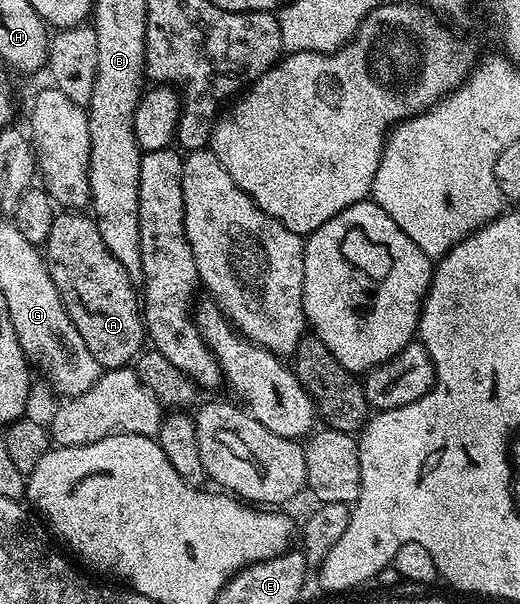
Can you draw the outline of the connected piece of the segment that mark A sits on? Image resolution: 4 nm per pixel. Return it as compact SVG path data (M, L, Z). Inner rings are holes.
M63 210L56 215L53 226L49 229L49 238L45 245L47 269L53 278L53 286L57 286L57 294L61 298L61 302L73 322L73 326L77 326L77 334L81 334L81 339L85 342L85 346L89 346L89 354L93 354L93 358L97 358L100 369L125 368L140 355L141 349L144 347L142 344L145 344L145 325L141 311L141 296L137 291L136 281L125 270L125 266L121 266L121 262L117 262L117 258L113 258L113 254L109 254L109 246L105 246L105 238L101 238L101 230L97 230L94 219L90 215L83 215L87 214L79 210Z

